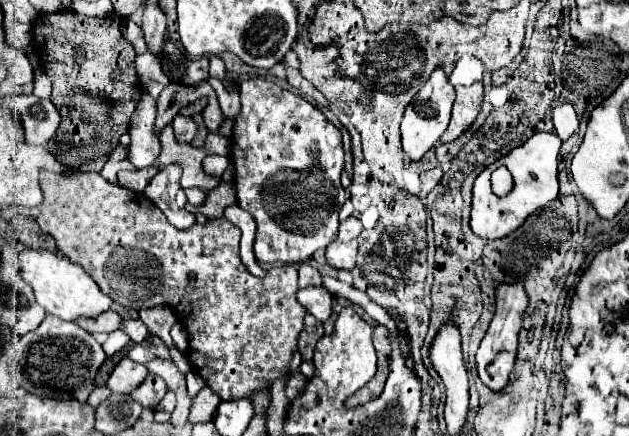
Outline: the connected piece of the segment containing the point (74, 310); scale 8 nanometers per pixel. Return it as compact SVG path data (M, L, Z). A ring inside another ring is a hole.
M24 249L20 255L22 279L34 289L36 301L46 309L46 313L56 315L64 321L74 321L76 317L94 317L108 311L112 299L100 291L96 281L76 263L60 257L56 251L48 249Z

